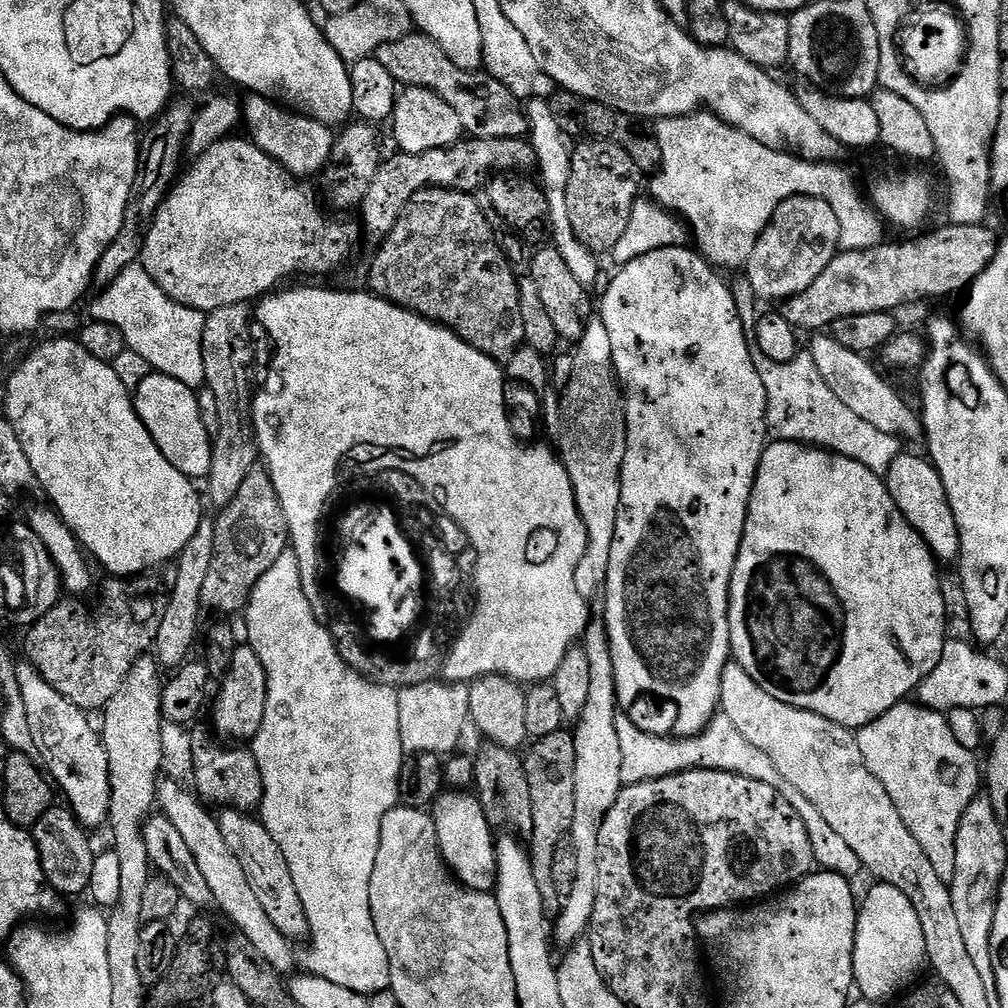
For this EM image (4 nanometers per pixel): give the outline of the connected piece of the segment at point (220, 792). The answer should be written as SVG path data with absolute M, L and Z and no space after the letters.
M211 727L191 729L193 742L194 791L205 805L220 804L221 809L234 808L238 812L259 809L264 797L262 770L251 747L233 746L225 742Z

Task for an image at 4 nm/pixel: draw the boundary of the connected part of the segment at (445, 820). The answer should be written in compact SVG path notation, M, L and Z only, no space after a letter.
M444 790L430 805L438 846L452 875L470 890L492 892L496 887L496 841L494 829L482 810L479 796L468 790Z

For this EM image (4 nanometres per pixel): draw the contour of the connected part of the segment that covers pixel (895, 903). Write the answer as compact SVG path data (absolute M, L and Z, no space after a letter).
M879 882L873 885L862 896L856 913L852 975L855 991L869 1002L888 1000L895 992L903 993L913 983L911 980L920 971L925 971L928 963L926 938L922 935L922 922L918 922L918 910L914 910L914 902L910 902L910 898L906 898L898 886Z

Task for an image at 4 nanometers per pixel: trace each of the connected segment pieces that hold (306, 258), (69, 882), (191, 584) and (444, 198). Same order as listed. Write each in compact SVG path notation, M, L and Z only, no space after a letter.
M236 139L220 140L214 146L210 146L210 150L195 157L191 161L193 163L192 169L184 177L181 175L168 189L167 196L164 197L159 208L152 215L152 222L148 225L148 231L144 233L144 249L139 258L139 263L143 264L144 269L150 274L150 278L154 278L154 282L158 282L158 286L162 286L164 293L170 298L174 298L174 302L205 314L218 310L222 306L259 301L279 285L276 284L279 280L284 280L287 276L294 275L295 272L332 272L335 268L342 267L351 258L356 243L362 240L362 228L359 223L347 224L344 220L331 220L330 217L324 216L325 209L318 199L317 189L315 192L314 189L304 185L307 183L303 179L289 176L288 171L273 156L263 152L258 145L252 143L251 139Z
M53 806L38 818L36 827L31 829L32 840L38 846L44 879L55 888L61 897L80 896L88 892L90 874L94 874L94 862L98 855L92 849L92 840L84 825L76 819L68 806Z
M201 517L194 537L181 550L175 561L176 580L171 581L172 595L168 597L166 614L162 618L162 626L158 626L158 638L154 645L154 656L165 669L175 670L193 655L192 647L196 644L196 631L200 628L200 612L202 613L202 582L206 582L206 574L210 574L210 562L214 558L214 538L216 537L215 519Z
M426 188L423 192L417 194L415 198L413 198L410 203L404 207L404 212L396 219L396 225L394 226L394 230L390 230L390 234L388 237L382 241L379 245L380 253L377 254L376 257L372 260L372 269L368 272L368 284L367 287L370 289L373 296L380 296L384 300L389 300L391 304L396 304L400 308L405 308L406 310L410 310L411 312L417 312L420 316L425 316L427 320L435 320L437 324L442 324L444 327L449 328L450 331L455 332L457 336L460 336L462 339L466 341L470 346L474 346L474 350L478 350L482 354L486 354L491 358L491 360L497 362L506 362L513 356L514 353L517 352L519 348L524 344L524 327L522 326L522 310L520 309L520 287L518 286L518 282L516 281L516 274L512 271L512 261L508 259L507 252L504 251L497 233L494 231L492 233L492 224L490 221L484 217L485 209L482 207L480 209L480 204L475 200L475 195L466 193L466 192L455 192L454 190L450 190L449 188Z

